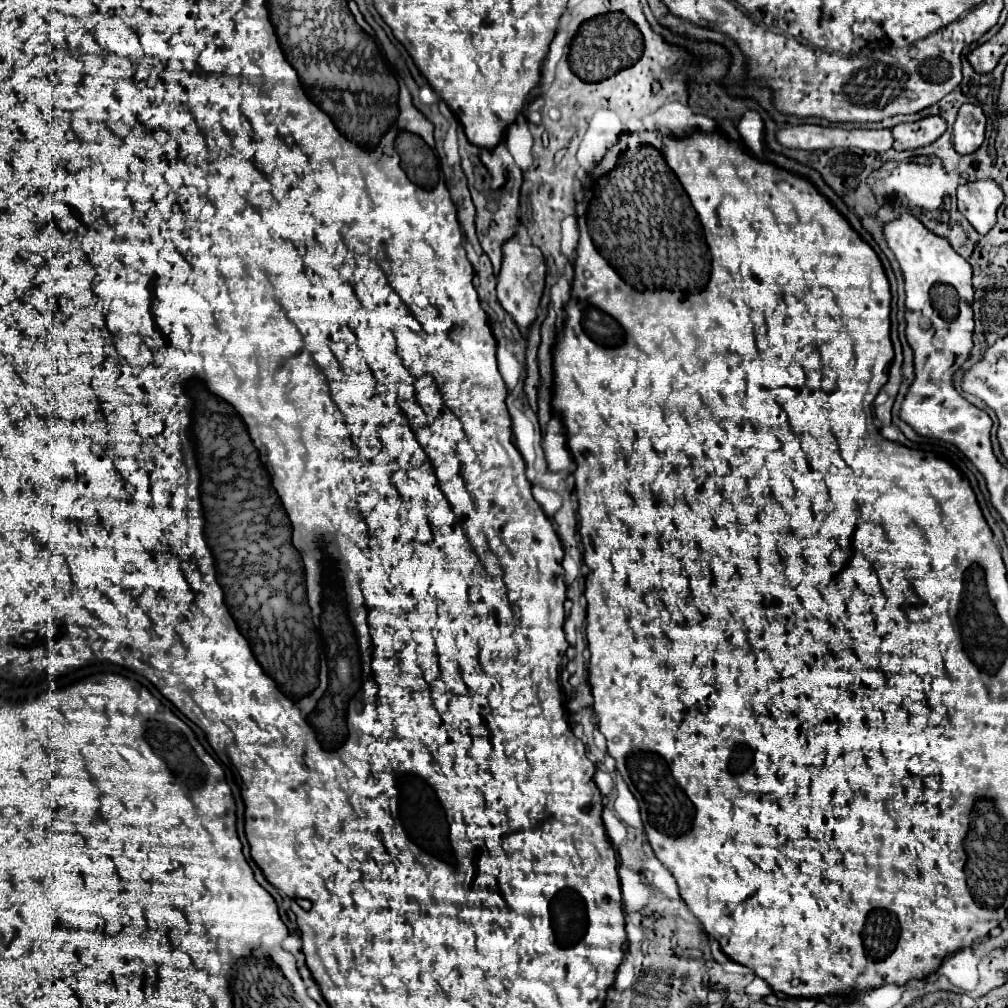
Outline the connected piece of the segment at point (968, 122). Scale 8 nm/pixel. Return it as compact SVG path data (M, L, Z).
M968 103L960 107L952 131L956 153L970 155L978 151L978 147L984 141L984 125L986 125L986 117L982 113L982 107Z

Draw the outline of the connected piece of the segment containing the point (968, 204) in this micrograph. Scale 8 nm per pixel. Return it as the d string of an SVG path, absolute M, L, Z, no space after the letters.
M984 179L958 187L958 211L970 221L970 225L986 235L996 223L996 211L1004 201L1004 193L998 183Z

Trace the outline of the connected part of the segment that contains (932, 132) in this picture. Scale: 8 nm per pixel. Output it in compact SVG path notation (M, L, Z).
M924 117L916 123L900 123L892 129L894 149L918 149L934 143L946 131L946 121L942 117Z

